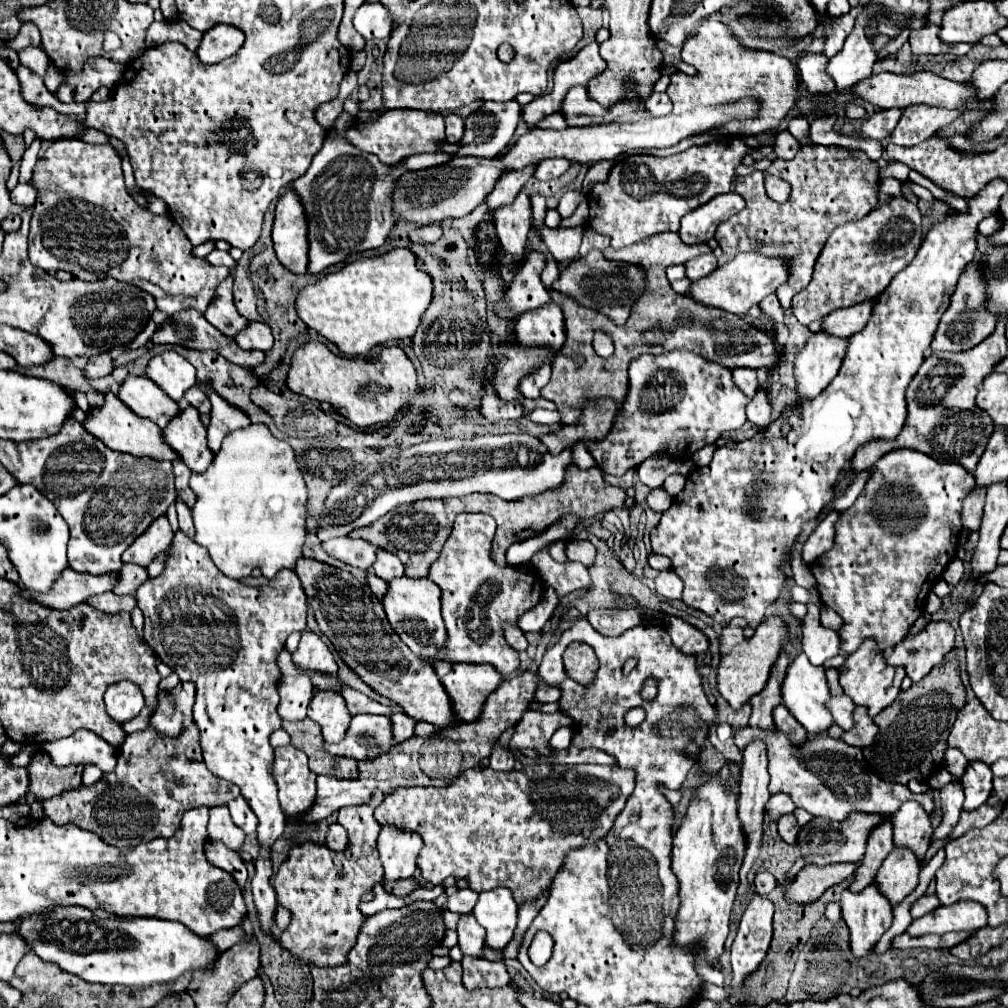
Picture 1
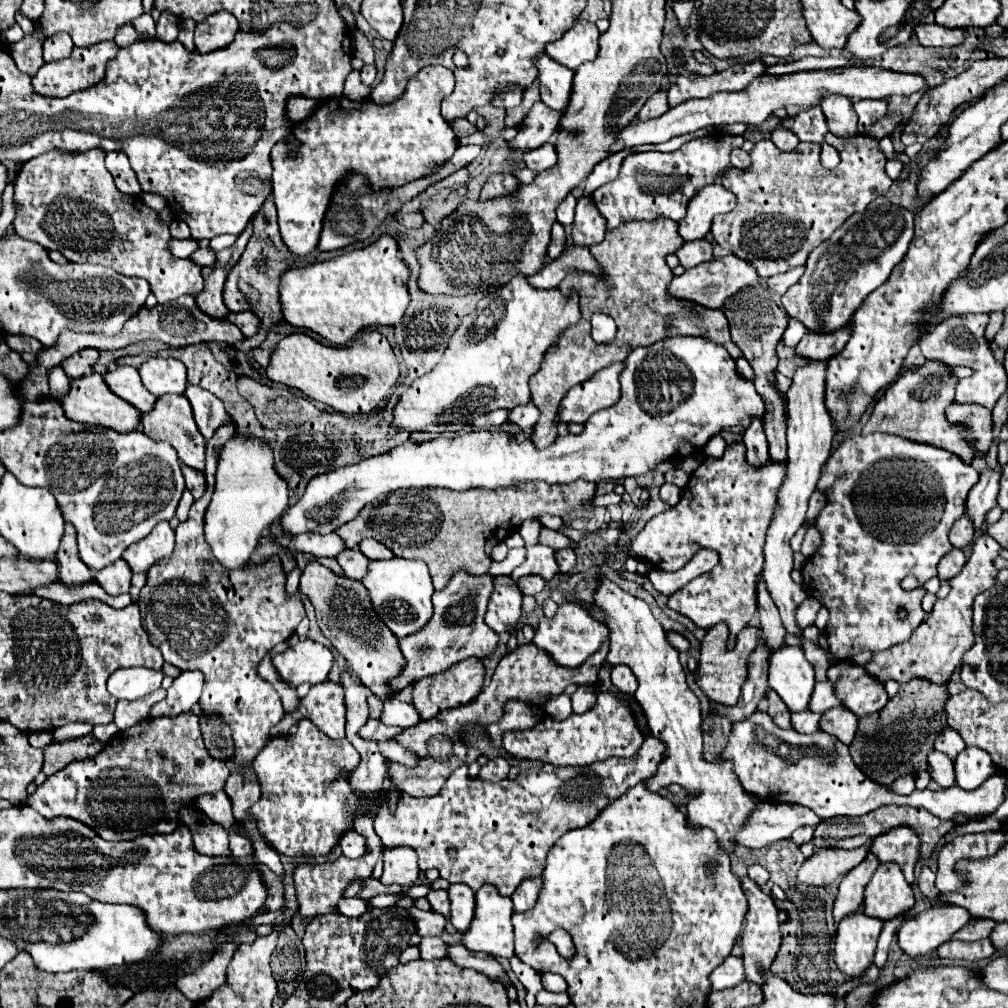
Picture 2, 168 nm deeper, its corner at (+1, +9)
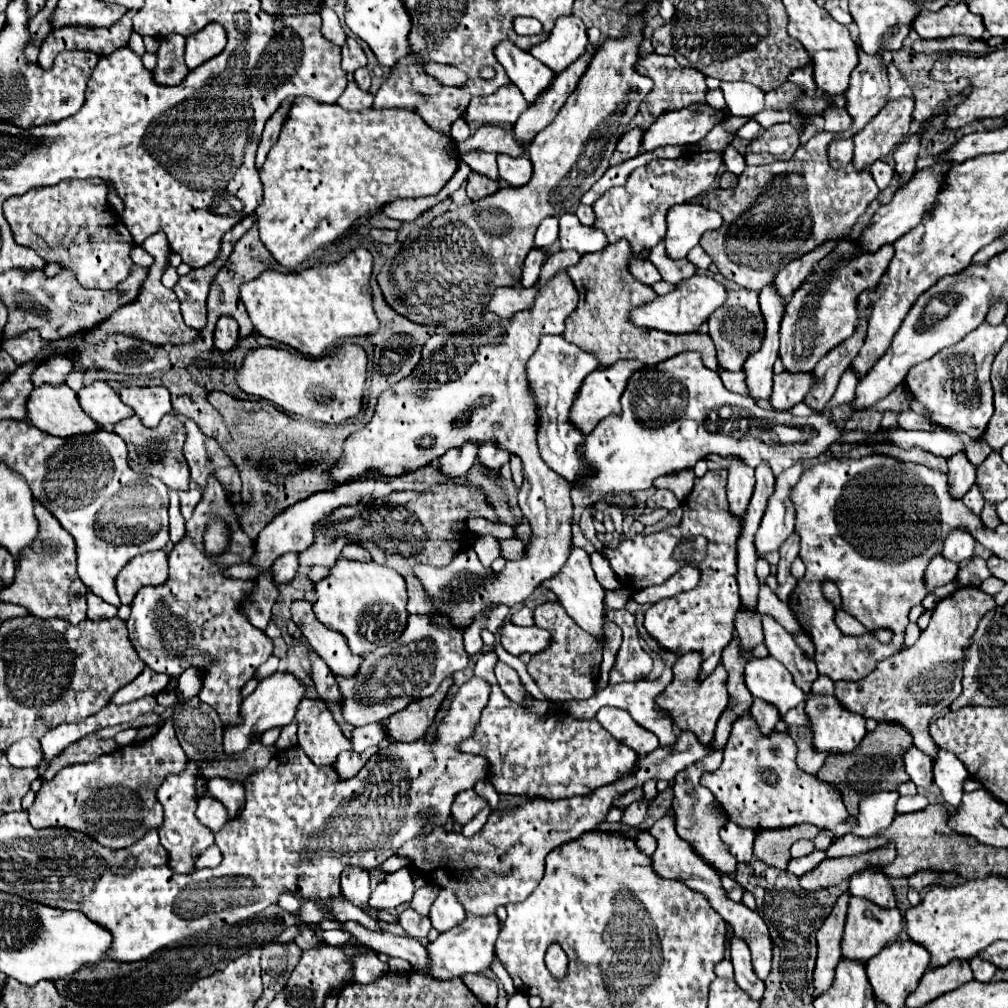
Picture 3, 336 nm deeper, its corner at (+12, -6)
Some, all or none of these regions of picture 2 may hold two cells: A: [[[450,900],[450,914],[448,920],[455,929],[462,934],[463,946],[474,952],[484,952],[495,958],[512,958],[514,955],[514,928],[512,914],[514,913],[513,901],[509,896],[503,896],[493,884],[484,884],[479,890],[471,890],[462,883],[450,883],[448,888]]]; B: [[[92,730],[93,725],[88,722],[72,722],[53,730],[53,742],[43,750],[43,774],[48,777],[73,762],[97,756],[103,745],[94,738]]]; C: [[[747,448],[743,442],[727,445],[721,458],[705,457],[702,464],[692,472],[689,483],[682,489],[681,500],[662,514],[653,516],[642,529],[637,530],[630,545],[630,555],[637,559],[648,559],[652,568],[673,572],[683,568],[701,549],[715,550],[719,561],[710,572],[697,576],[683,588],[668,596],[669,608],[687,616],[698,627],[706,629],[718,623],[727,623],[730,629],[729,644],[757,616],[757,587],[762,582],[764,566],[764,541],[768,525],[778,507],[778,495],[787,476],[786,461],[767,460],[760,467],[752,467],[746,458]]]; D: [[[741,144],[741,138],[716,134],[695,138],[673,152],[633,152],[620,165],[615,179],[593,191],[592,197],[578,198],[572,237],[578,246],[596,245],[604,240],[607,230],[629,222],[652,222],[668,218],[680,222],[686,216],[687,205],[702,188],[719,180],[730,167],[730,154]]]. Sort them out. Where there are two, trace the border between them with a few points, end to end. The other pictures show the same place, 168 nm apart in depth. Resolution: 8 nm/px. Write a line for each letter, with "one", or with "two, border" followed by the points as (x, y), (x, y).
A: two, border (476, 891), (474, 894), (474, 915), (464, 933)
B: two, border (91, 733), (86, 733), (73, 739), (53, 742)
C: one
D: two, border (592, 197), (595, 207), (605, 221), (607, 229)

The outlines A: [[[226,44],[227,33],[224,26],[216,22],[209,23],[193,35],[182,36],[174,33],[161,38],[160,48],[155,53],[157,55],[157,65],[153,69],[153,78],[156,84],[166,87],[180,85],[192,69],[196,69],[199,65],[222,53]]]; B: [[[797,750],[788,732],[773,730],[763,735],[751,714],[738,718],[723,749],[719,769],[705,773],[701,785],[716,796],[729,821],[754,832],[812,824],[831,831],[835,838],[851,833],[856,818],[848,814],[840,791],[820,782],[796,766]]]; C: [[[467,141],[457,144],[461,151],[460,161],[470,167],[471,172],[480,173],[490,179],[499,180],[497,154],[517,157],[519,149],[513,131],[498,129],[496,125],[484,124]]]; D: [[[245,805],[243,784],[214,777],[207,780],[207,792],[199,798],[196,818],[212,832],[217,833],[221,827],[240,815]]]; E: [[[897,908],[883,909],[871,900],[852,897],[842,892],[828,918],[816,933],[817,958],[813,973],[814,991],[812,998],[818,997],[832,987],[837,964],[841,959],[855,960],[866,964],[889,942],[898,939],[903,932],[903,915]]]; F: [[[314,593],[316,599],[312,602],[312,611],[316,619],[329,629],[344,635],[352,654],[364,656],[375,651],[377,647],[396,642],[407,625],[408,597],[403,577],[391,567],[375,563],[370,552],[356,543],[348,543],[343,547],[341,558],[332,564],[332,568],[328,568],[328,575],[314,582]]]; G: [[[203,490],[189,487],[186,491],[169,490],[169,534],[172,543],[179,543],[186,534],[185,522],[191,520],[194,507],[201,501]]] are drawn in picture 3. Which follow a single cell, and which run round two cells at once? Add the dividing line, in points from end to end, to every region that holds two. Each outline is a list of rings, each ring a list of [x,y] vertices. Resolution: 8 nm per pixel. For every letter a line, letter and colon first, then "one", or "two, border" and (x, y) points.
A: two, border (185, 36), (184, 61), (190, 70)
B: one
C: two, border (461, 154), (472, 149), (492, 151), (496, 154)
D: two, border (206, 793), (217, 798), (223, 804), (230, 817)
E: two, border (850, 895), (840, 940), (841, 958)
F: two, border (341, 558), (357, 561), (372, 560)
G: two, border (179, 492), (180, 512), (185, 521)

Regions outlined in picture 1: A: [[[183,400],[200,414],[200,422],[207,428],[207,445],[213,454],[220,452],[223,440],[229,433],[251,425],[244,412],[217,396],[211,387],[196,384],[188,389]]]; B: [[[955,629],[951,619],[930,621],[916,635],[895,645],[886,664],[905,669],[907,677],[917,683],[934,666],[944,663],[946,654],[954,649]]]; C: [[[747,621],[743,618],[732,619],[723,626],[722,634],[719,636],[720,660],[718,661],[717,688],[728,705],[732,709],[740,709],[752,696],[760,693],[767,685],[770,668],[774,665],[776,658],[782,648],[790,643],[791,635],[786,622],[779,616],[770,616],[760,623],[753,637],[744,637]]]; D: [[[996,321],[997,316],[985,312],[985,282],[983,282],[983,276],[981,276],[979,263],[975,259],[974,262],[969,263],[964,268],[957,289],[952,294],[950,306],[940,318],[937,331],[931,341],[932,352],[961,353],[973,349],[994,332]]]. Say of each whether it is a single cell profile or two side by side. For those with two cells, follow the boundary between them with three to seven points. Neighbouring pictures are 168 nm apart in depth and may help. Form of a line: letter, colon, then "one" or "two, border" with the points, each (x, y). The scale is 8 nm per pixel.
A: two, border (204, 387), (204, 392), (210, 402), (210, 418), (207, 428)
B: one
C: one
D: one

